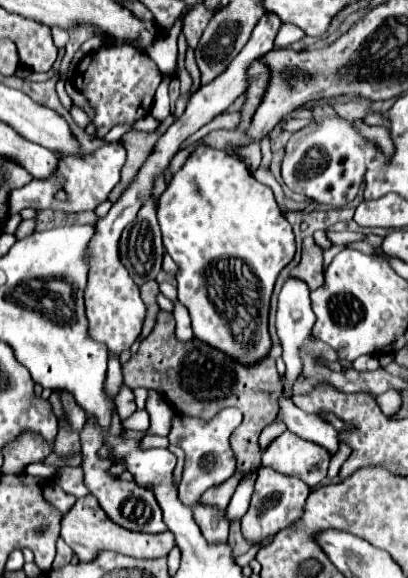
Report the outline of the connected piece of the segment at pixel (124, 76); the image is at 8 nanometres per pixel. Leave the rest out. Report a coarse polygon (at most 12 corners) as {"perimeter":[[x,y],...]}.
{"perimeter":[[131,46],[99,48],[73,72],[95,136],[147,116],[159,68]]}

